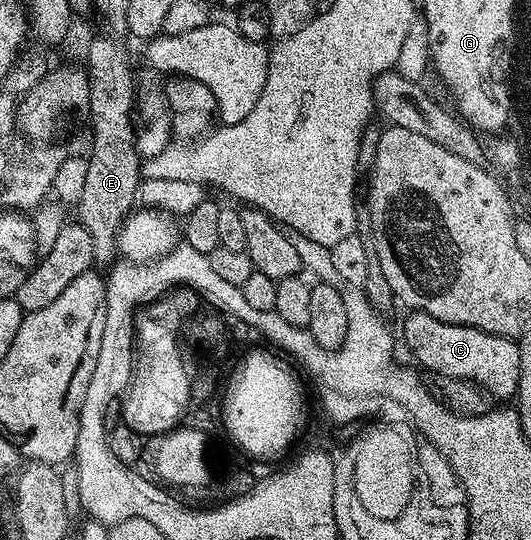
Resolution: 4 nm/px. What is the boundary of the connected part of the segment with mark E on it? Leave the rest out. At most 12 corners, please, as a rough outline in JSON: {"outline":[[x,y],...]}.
{"outline":[[116,38],[88,46],[92,155],[76,206],[94,263],[138,202],[136,86]]}

